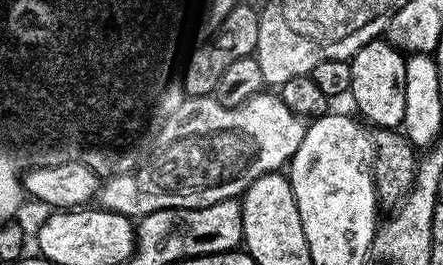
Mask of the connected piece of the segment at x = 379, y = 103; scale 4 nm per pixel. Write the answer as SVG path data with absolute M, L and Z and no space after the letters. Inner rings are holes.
M378 40L369 42L363 48L359 48L359 52L354 54L349 62L351 68L349 94L351 99L353 98L354 104L357 105L358 112L356 111L356 113L370 127L397 130L401 126L403 107L407 104L405 59L406 55L395 49L390 42Z

